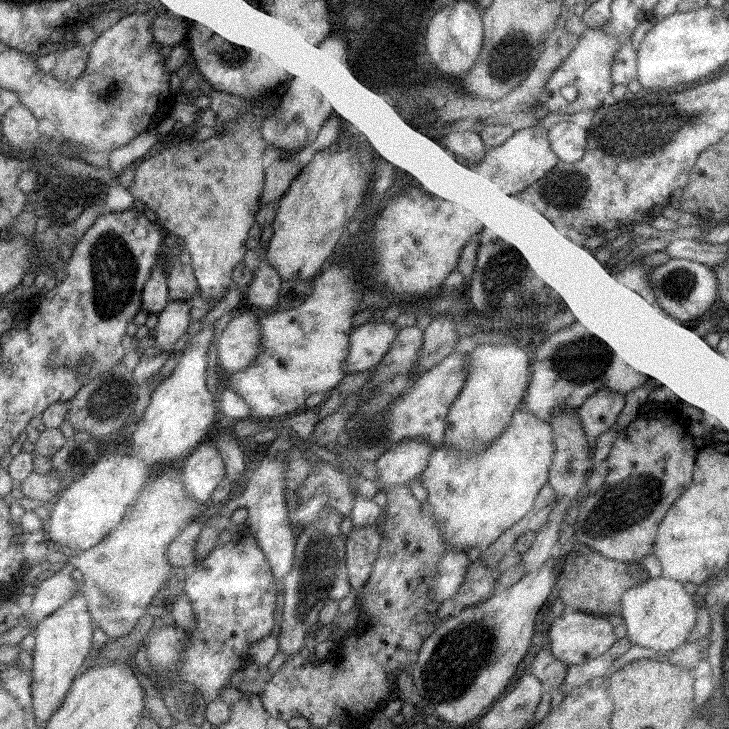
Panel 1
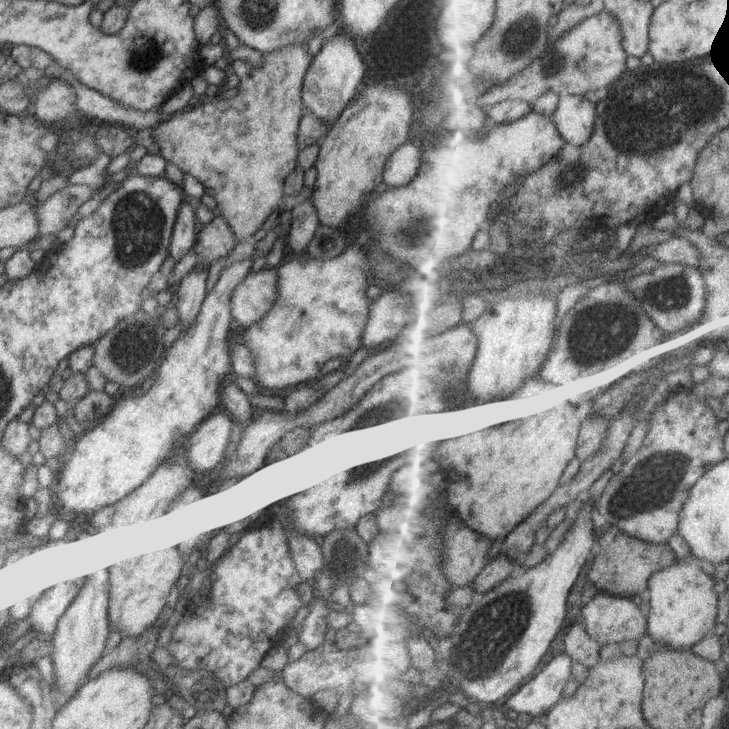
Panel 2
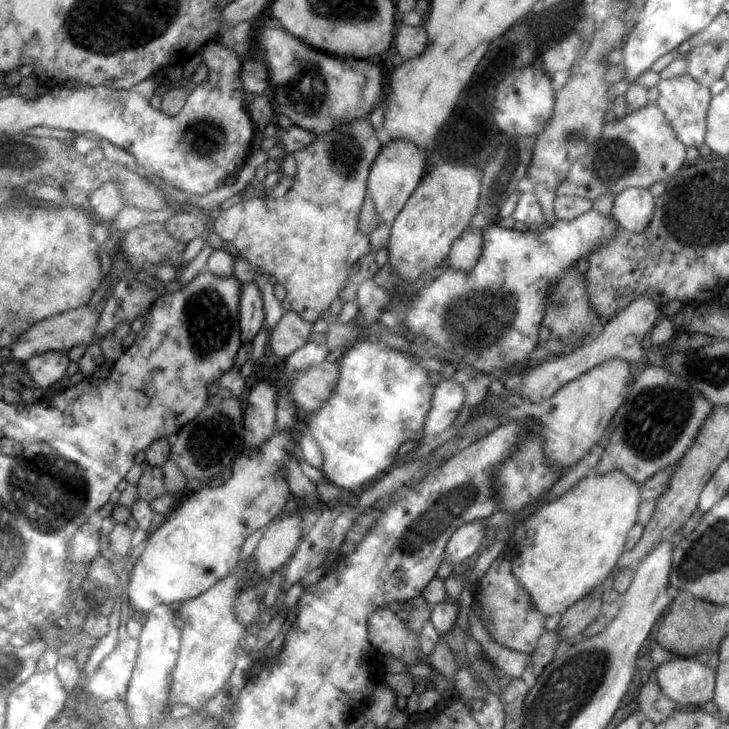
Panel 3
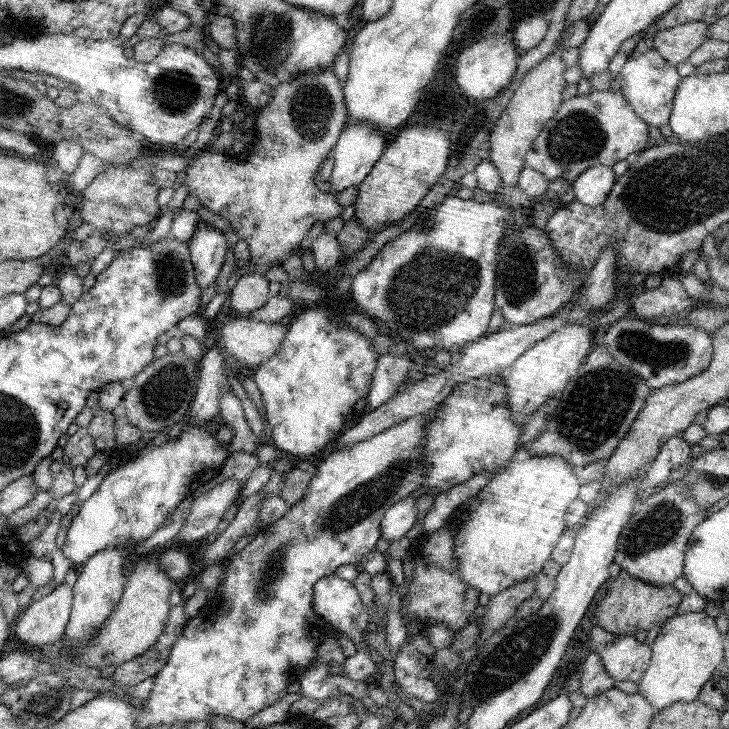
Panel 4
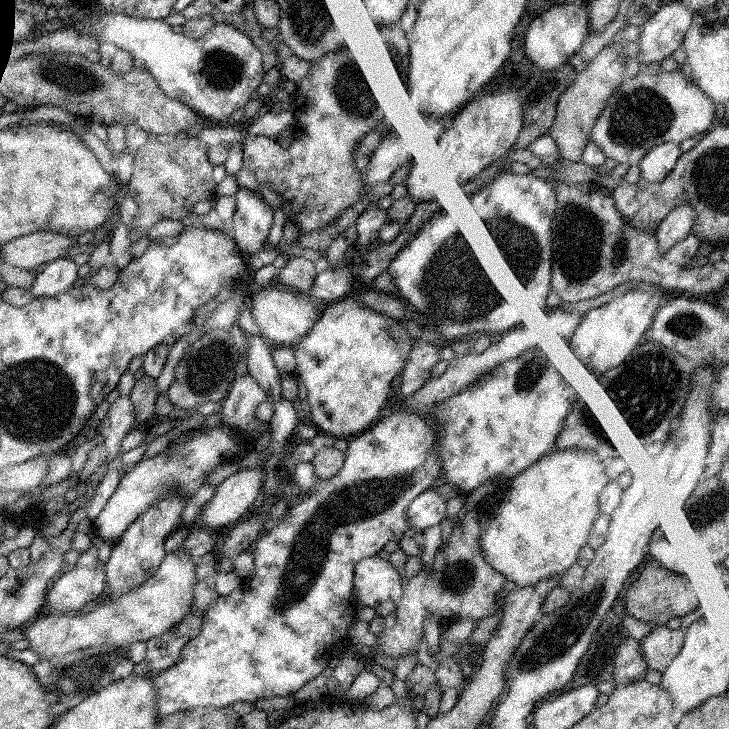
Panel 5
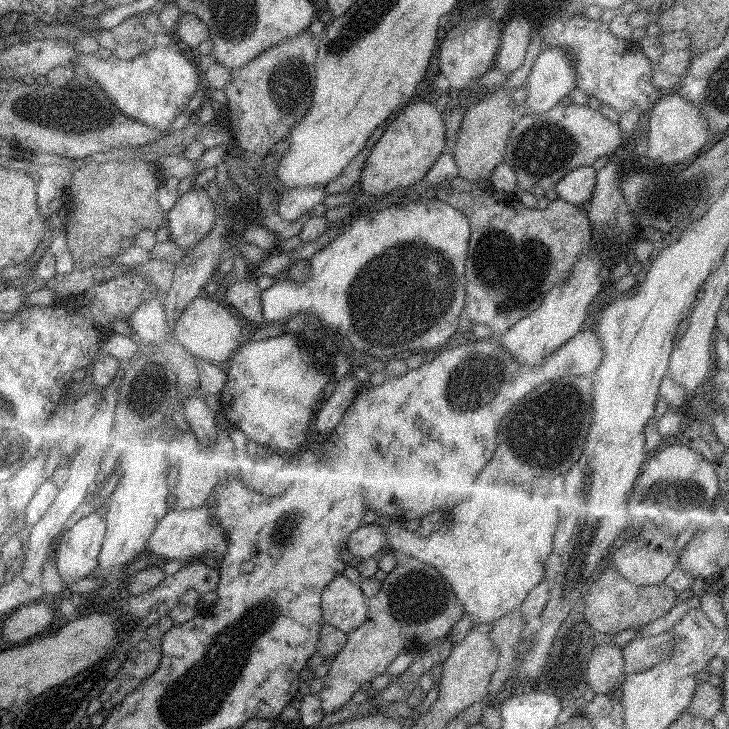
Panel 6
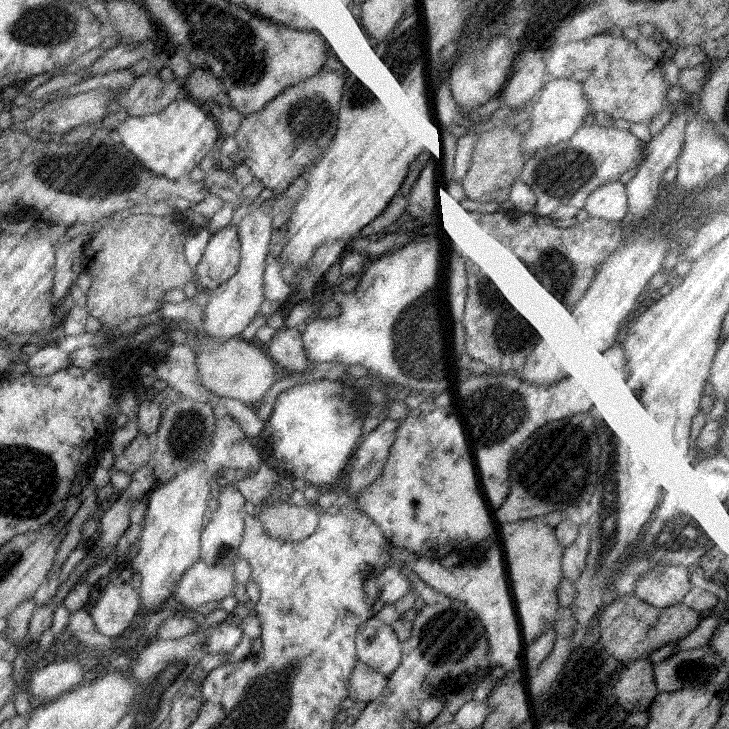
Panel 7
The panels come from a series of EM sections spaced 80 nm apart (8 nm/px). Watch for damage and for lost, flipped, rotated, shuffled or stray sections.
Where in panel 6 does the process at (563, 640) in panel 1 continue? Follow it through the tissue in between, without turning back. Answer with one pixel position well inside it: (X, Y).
(641, 654)

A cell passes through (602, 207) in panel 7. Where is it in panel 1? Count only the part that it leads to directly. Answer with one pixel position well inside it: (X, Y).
(568, 140)

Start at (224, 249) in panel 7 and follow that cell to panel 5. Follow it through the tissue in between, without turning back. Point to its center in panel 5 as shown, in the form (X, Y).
(251, 224)

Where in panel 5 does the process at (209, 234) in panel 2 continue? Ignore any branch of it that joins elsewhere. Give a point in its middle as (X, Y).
(300, 273)

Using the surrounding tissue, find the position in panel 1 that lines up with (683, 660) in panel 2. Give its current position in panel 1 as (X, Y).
(657, 672)

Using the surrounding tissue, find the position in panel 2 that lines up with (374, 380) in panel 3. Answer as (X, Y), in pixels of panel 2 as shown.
(303, 293)

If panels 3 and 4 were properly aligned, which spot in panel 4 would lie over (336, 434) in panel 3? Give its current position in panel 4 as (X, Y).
(289, 394)

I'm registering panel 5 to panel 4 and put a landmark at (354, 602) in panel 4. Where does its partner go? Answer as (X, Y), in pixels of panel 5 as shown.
(392, 583)

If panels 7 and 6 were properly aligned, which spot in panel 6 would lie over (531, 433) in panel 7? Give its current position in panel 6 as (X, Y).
(512, 399)

